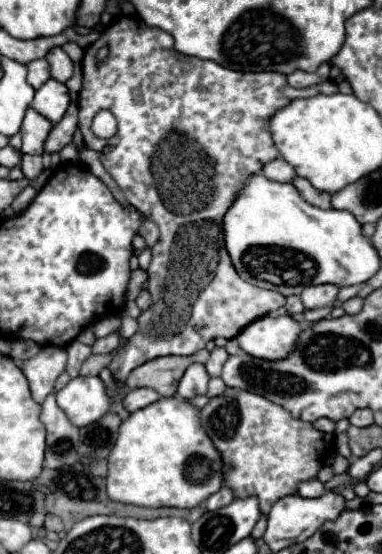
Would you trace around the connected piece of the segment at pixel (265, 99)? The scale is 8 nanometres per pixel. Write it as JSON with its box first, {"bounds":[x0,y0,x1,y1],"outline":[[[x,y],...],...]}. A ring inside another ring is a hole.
{"bounds":[78,16,338,386],"outline":[[[120,16],[94,44],[86,48],[82,72],[84,80],[78,94],[78,128],[82,130],[84,144],[100,154],[100,162],[116,180],[128,202],[146,218],[152,218],[160,228],[160,238],[152,246],[152,262],[148,268],[152,308],[140,314],[138,332],[124,348],[114,352],[114,360],[110,362],[110,370],[120,386],[134,368],[148,360],[196,354],[218,336],[232,340],[242,328],[286,304],[286,297],[279,292],[260,290],[238,276],[224,246],[224,214],[234,204],[238,192],[246,188],[248,178],[280,156],[270,134],[270,120],[276,110],[282,110],[296,98],[336,94],[338,86],[326,80],[322,84],[296,90],[288,86],[286,76],[280,72],[236,72],[212,60],[184,56],[174,48],[174,38],[168,32],[148,28],[140,18],[132,16]],[[102,46],[108,46],[110,54],[104,64],[96,64],[96,52]],[[100,110],[110,110],[118,120],[118,132],[108,140],[98,138],[90,128]],[[182,300],[184,308],[166,308]]]}

